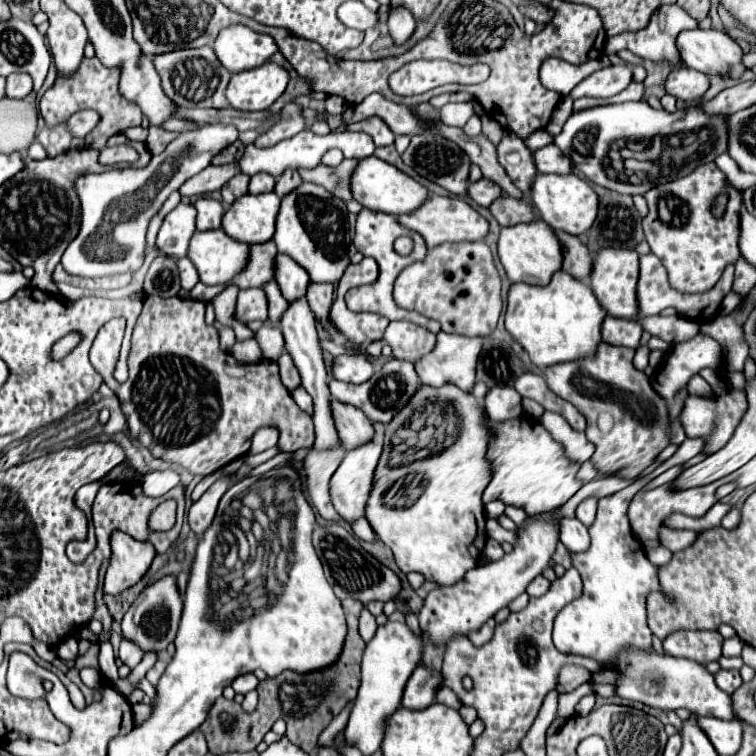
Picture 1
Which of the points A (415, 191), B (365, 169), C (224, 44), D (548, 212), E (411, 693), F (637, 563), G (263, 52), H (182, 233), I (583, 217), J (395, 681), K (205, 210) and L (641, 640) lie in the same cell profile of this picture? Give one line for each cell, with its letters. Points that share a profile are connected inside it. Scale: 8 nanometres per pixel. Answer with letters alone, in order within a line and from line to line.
A B
C G
D I
E
F L
H
J
K

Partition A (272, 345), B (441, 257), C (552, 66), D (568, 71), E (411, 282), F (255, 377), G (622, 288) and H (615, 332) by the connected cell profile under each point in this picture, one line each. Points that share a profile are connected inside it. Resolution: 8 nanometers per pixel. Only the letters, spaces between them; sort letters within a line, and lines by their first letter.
A
B E
C D
F
G
H

